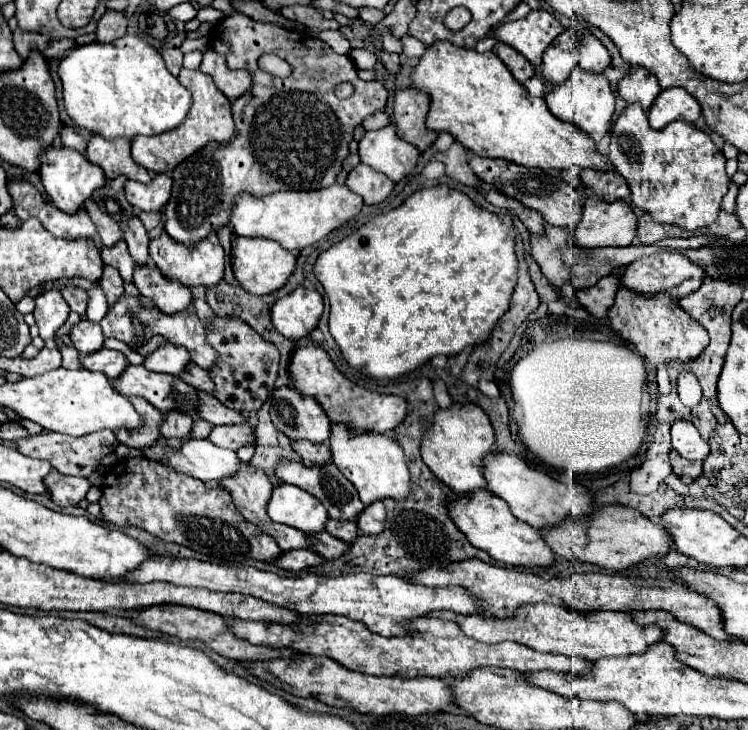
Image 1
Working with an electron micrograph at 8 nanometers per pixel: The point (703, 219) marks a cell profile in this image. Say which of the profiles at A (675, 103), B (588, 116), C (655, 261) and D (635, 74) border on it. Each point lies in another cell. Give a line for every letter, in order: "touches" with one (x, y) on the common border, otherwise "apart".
A: touches (666, 124)
B: touches (610, 126)
C: apart
D: touches (640, 104)

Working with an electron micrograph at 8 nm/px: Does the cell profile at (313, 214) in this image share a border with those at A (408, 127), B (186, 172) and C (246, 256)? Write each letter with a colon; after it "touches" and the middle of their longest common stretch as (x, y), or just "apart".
A: apart
B: touches (272, 193)
C: touches (268, 238)

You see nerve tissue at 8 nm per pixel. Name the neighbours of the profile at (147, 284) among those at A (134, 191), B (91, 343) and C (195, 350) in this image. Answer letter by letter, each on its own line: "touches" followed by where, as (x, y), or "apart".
A: apart
B: apart
C: touches (160, 309)

